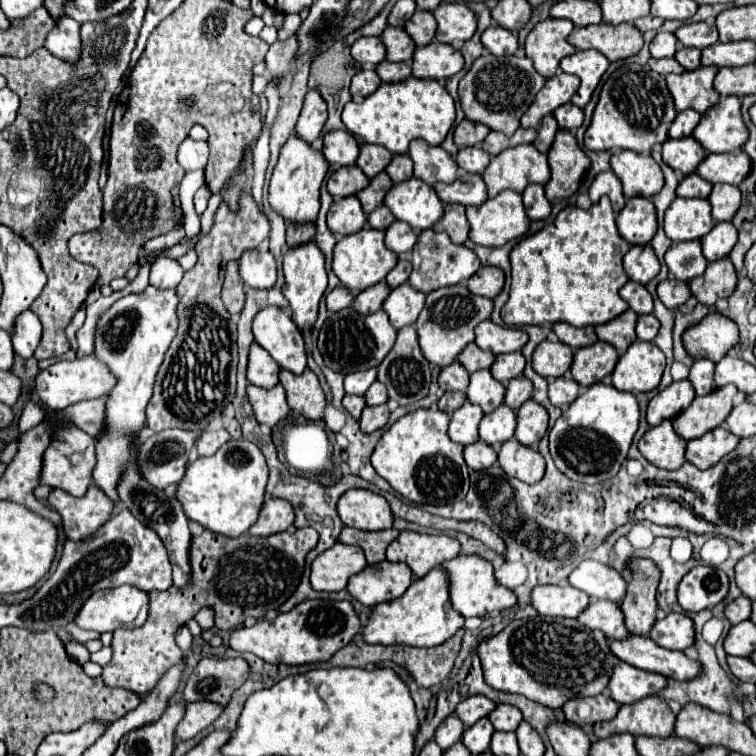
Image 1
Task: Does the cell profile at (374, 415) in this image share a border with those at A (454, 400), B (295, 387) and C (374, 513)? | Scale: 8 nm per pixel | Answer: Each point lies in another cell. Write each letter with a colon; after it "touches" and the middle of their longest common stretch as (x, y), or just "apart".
A: apart
B: apart
C: apart

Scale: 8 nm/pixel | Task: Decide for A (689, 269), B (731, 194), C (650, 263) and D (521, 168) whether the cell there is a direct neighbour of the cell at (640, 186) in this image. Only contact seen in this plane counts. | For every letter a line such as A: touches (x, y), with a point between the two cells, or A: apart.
A: apart
B: apart
C: apart
D: apart

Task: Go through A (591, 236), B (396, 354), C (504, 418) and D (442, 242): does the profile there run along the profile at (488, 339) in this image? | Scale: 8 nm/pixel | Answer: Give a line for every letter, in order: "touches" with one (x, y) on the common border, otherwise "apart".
A: touches (513, 326)
B: apart
C: apart
D: apart

